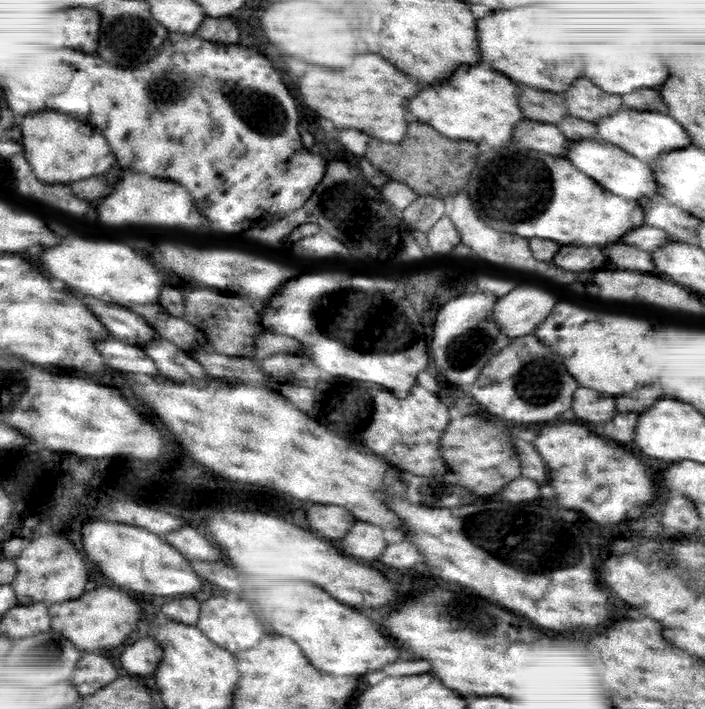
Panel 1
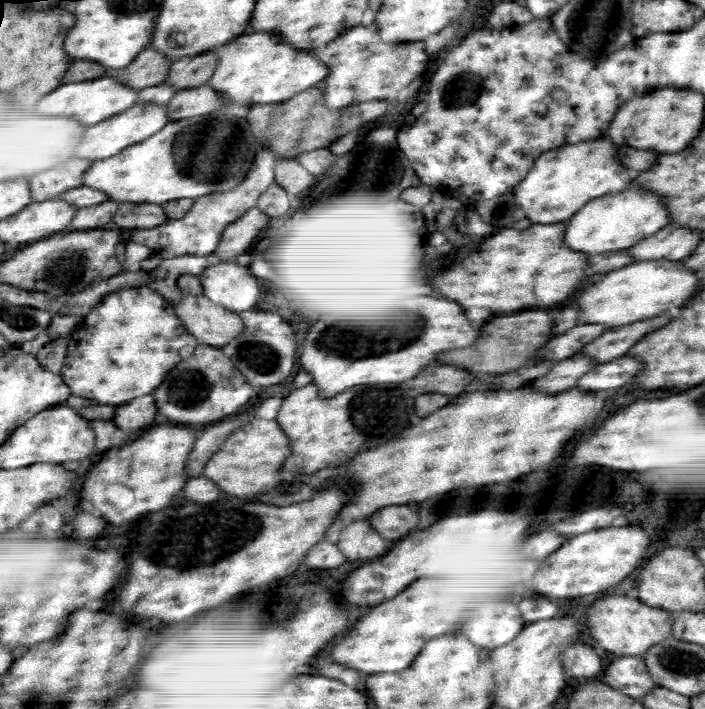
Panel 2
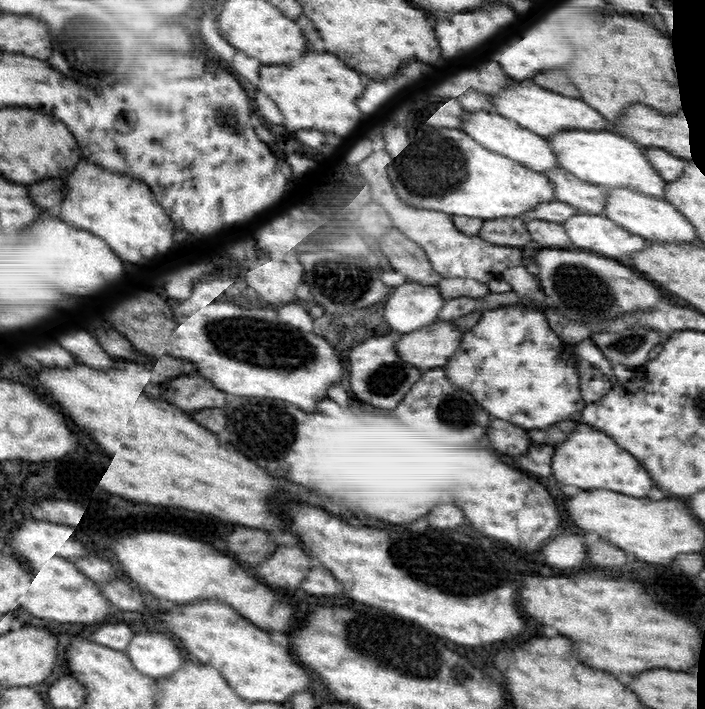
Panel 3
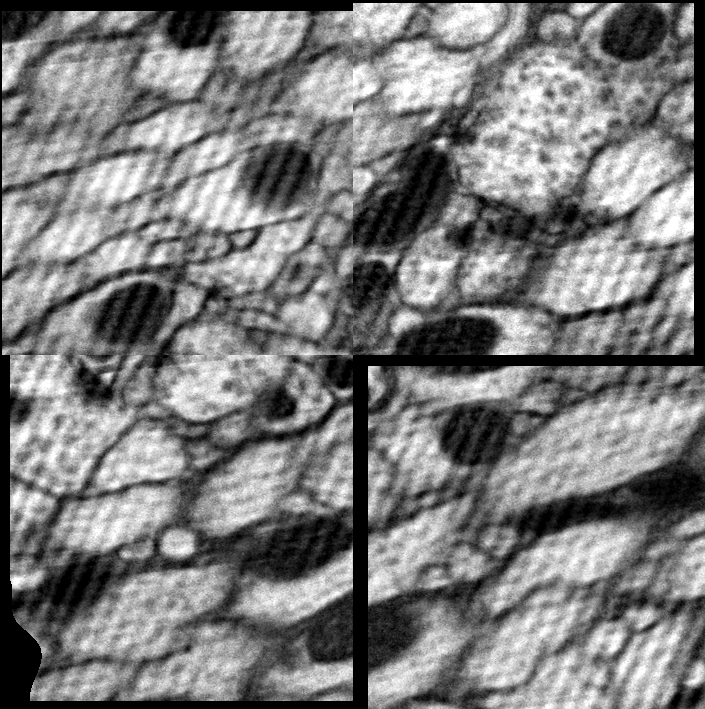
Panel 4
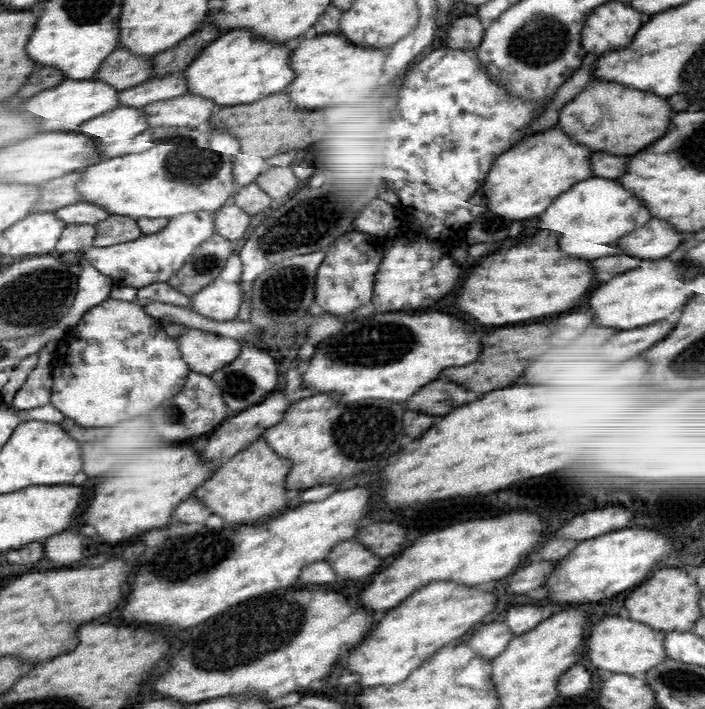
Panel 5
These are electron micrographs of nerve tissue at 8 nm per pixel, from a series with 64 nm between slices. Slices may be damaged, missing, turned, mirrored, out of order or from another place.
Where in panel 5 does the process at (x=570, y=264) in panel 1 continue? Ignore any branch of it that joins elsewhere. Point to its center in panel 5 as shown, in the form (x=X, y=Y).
(x=118, y=229)

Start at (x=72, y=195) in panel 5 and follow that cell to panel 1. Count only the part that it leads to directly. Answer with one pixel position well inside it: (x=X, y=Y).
(x=678, y=227)

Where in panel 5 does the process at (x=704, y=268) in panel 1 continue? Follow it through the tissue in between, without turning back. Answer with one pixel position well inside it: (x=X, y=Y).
(x=39, y=234)

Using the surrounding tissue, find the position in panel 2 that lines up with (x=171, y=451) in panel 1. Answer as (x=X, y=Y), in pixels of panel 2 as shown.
(x=551, y=462)

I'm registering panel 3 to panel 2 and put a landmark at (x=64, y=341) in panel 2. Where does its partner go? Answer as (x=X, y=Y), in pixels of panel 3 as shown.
(x=584, y=363)

